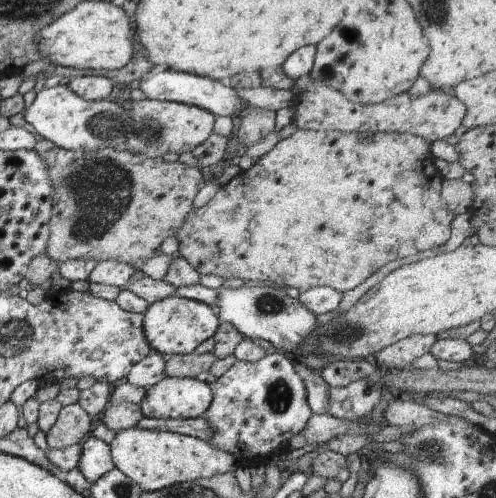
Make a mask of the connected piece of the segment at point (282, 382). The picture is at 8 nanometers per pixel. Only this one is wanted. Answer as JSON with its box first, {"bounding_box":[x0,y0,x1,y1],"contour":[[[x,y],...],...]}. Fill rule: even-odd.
{"bounding_box":[202,352,313,468],"contour":[[[284,352],[267,354],[253,363],[237,360],[210,388],[213,401],[202,416],[212,426],[212,438],[208,442],[214,448],[232,454],[237,467],[250,468],[255,463],[266,466],[270,458],[290,451],[290,438],[304,430],[313,413],[307,401],[308,388],[298,376],[296,365],[288,360]]]}

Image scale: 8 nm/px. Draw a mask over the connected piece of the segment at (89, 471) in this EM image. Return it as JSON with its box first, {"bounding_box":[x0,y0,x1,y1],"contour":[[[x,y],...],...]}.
{"bounding_box":[78,434,115,482],"contour":[[[88,434],[82,442],[82,452],[78,462],[80,474],[88,480],[94,482],[110,472],[115,467],[112,460],[109,444],[92,434]]]}

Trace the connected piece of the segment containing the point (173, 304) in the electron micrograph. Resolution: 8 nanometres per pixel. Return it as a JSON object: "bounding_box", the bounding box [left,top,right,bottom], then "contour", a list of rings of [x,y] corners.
{"bounding_box":[143,295,220,358],"contour":[[[178,295],[154,302],[143,314],[144,338],[147,338],[150,348],[165,358],[172,355],[192,354],[202,342],[214,336],[219,323],[220,320],[213,308],[203,302]]]}

